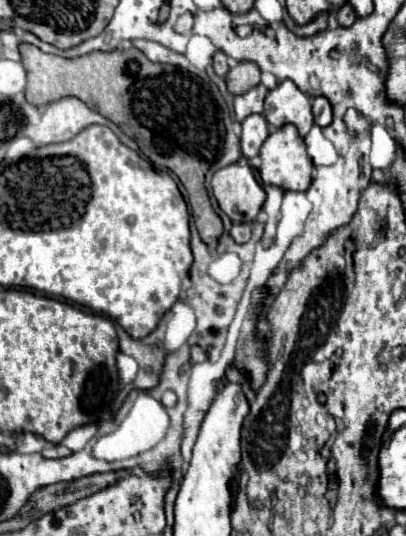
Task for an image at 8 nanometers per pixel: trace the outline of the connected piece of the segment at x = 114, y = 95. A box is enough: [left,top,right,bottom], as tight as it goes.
[19,42,225,244]

